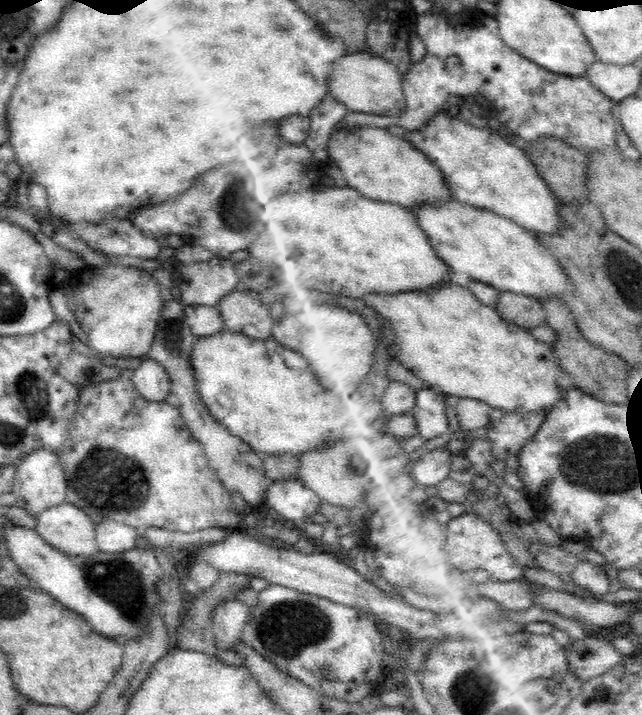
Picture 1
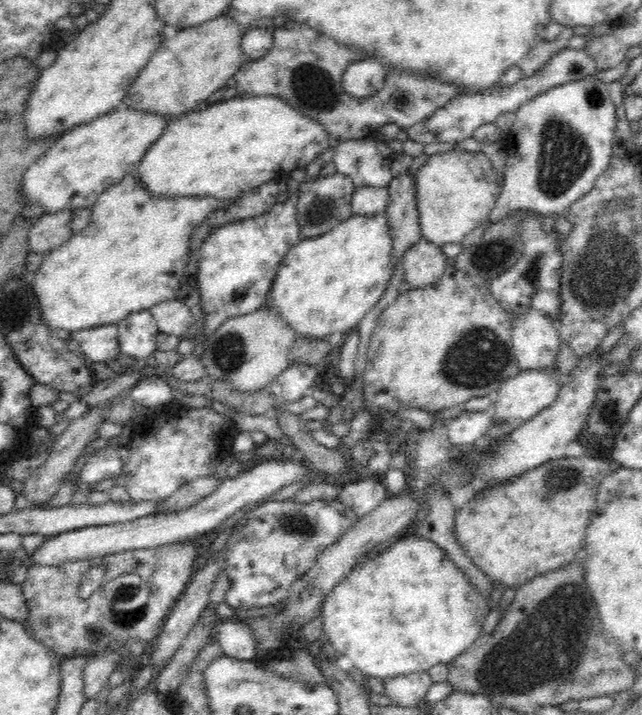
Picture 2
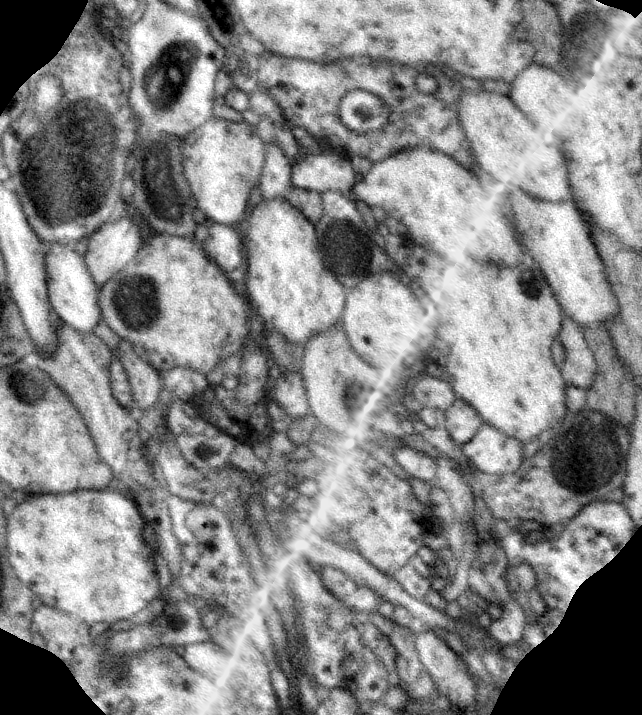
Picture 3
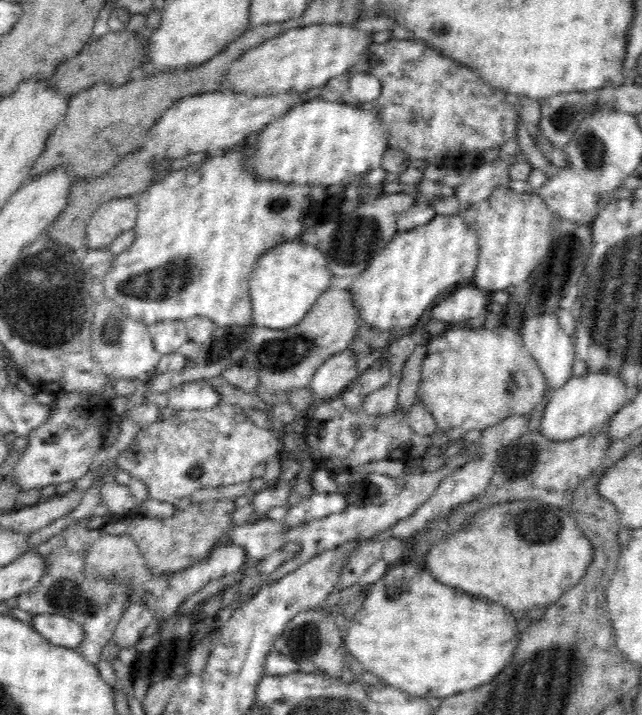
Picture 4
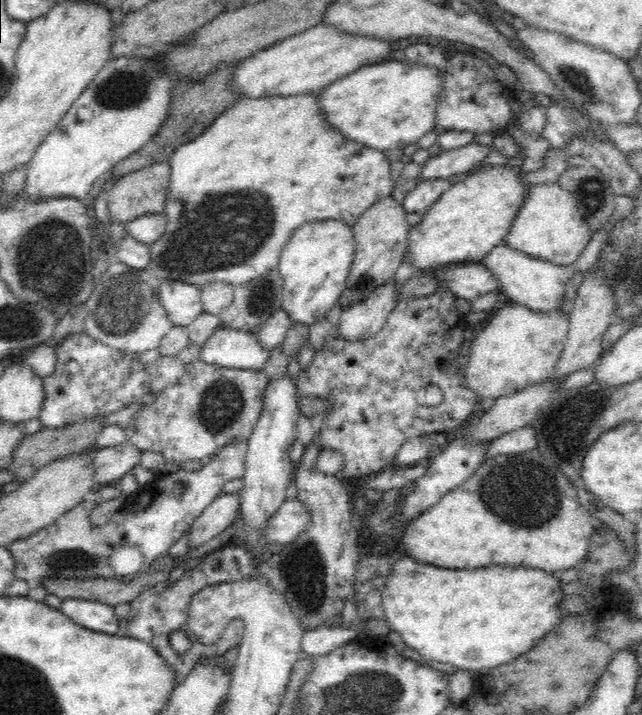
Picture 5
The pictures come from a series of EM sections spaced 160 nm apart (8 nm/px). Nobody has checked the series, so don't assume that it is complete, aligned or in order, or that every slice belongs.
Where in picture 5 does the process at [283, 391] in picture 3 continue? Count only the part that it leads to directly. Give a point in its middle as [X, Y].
[365, 319]

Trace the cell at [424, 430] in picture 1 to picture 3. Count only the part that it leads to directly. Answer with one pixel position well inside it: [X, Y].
[462, 422]

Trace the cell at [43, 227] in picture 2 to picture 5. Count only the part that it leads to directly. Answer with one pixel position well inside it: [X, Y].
[143, 192]

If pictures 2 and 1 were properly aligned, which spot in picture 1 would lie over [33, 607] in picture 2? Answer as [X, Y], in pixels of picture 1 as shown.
[553, 673]

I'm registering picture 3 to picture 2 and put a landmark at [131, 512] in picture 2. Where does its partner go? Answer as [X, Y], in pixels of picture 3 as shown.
[385, 591]

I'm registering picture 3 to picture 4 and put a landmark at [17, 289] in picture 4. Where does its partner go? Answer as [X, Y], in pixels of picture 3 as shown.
[618, 453]

